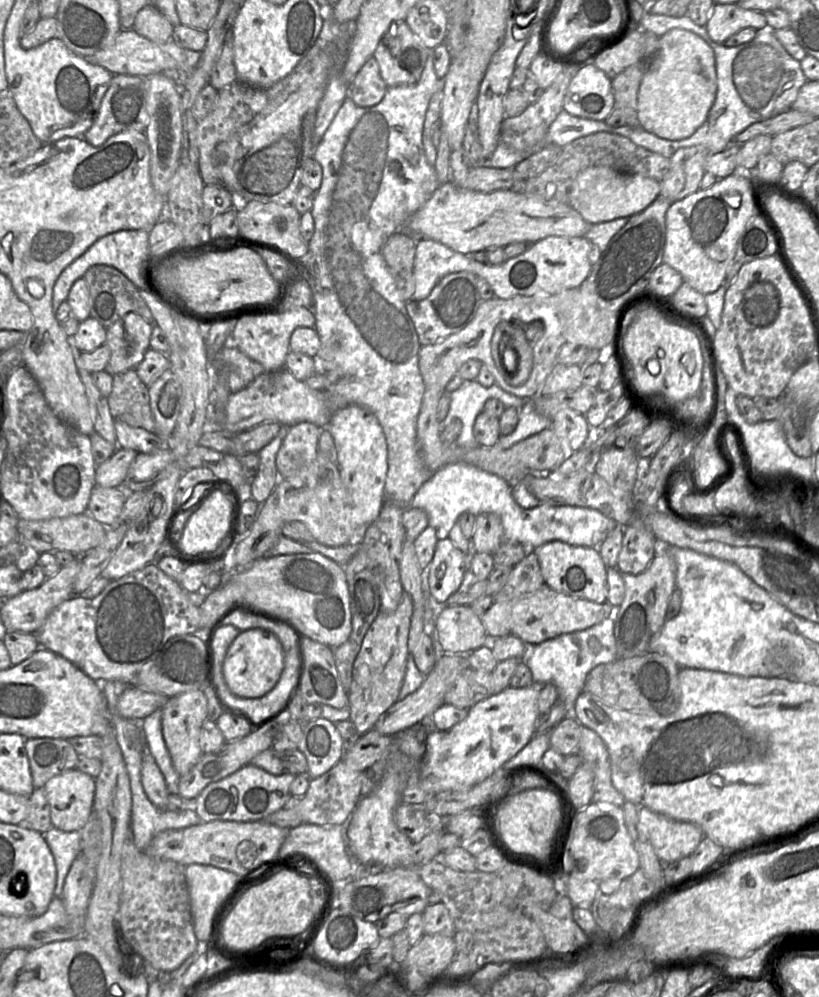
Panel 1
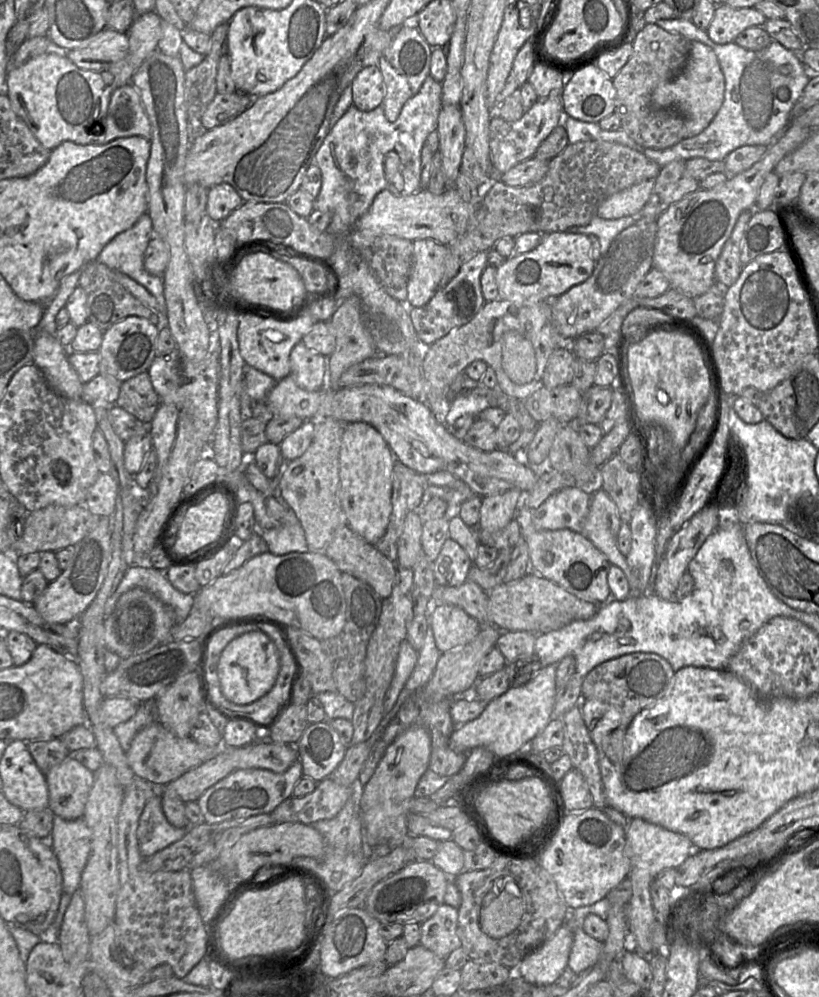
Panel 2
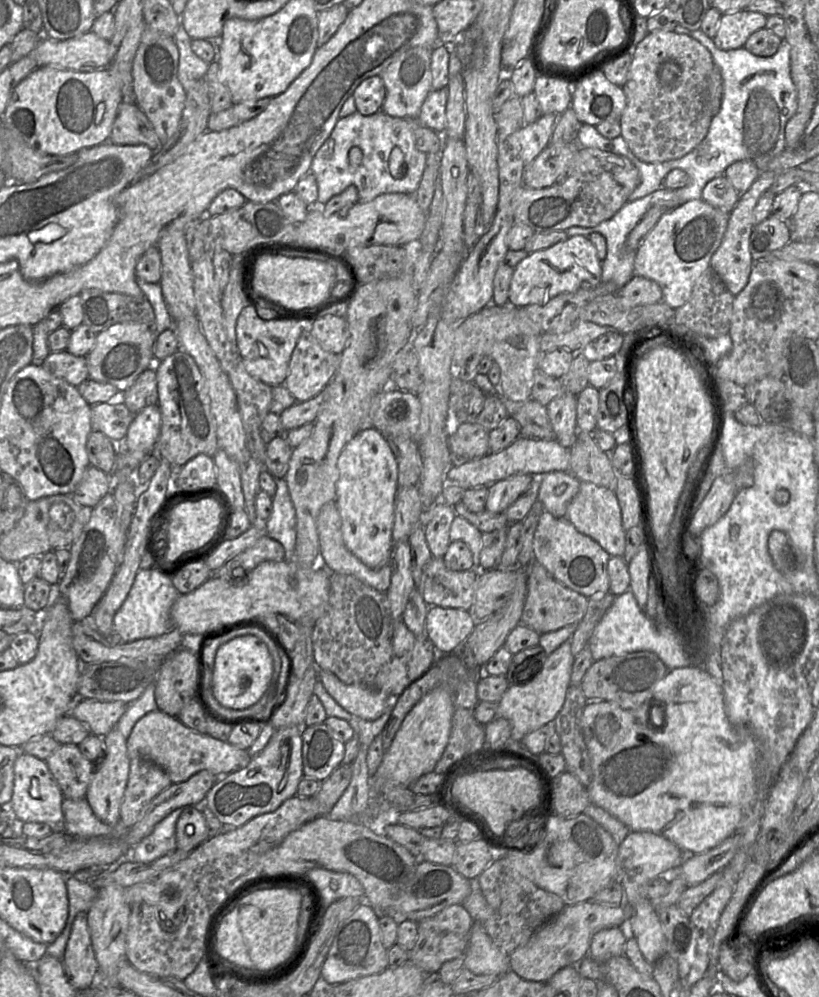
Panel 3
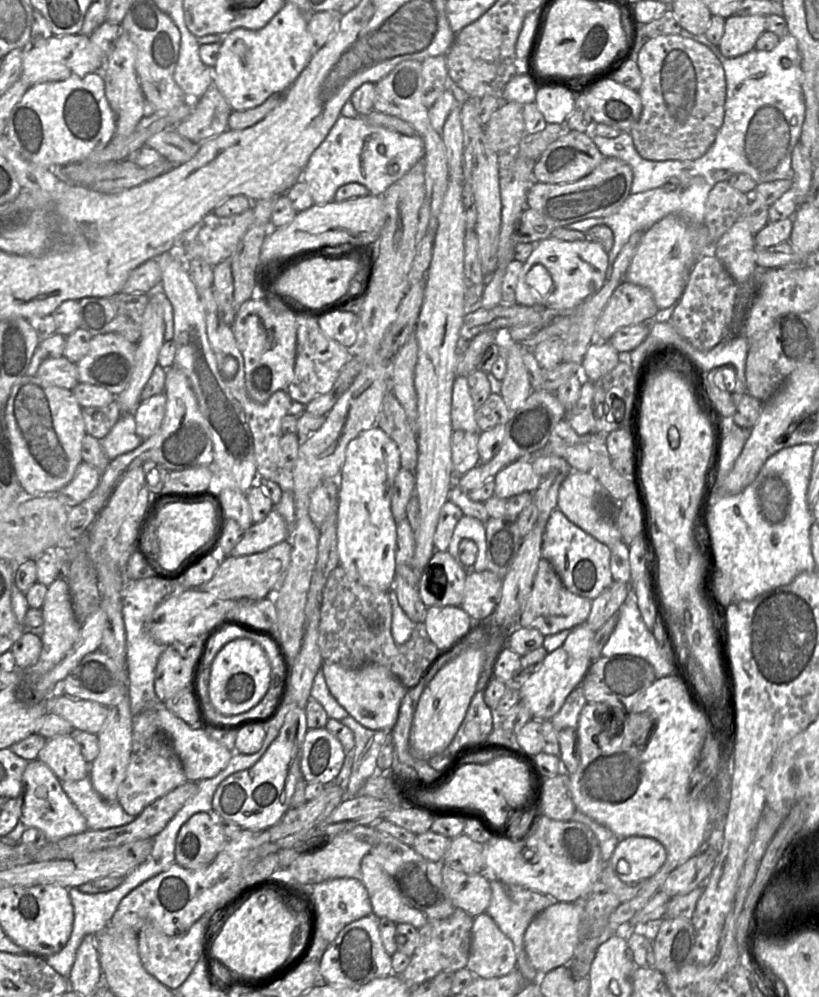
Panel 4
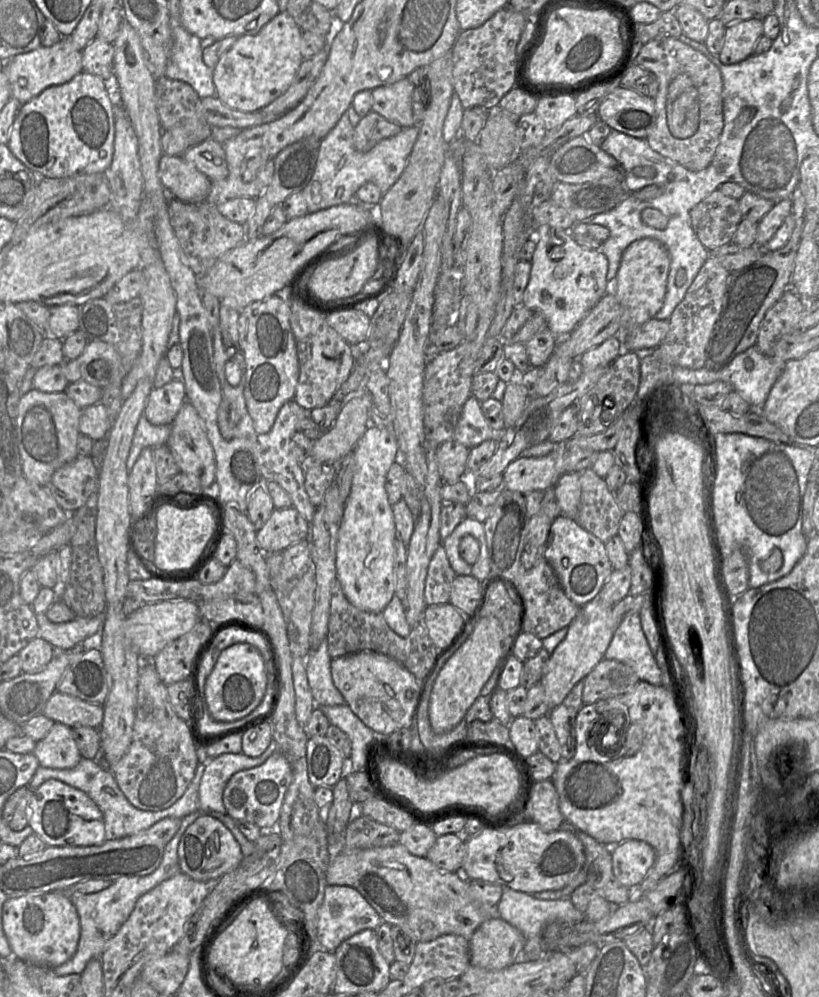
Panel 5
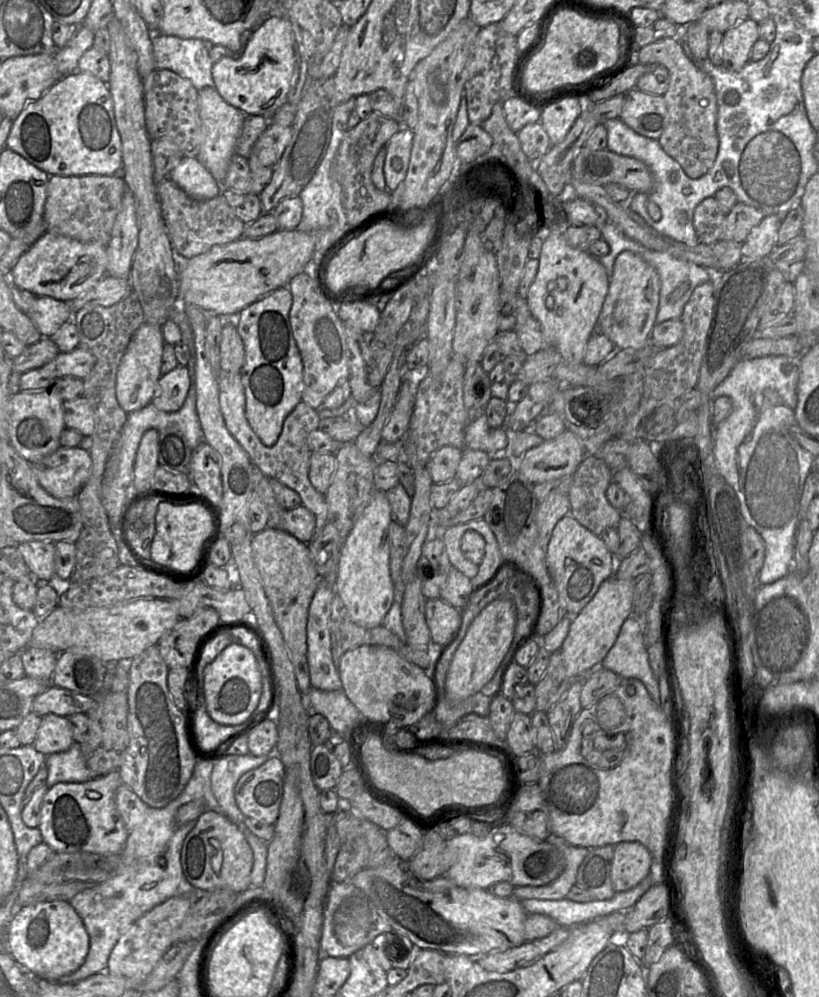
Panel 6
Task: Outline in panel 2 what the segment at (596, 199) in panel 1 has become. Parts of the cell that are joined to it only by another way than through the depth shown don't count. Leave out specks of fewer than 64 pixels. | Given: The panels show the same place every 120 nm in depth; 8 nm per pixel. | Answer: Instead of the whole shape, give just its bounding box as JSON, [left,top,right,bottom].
[597,179,655,219]

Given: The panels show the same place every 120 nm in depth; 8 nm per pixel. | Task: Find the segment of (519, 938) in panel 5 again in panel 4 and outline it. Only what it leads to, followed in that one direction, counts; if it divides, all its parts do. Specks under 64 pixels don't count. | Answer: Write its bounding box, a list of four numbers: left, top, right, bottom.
[465,914,517,978]

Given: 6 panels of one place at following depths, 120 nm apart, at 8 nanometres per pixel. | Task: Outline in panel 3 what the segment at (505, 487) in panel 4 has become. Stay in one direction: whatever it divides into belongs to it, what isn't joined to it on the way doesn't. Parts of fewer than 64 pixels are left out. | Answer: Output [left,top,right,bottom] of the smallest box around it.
[485,473,533,512]

